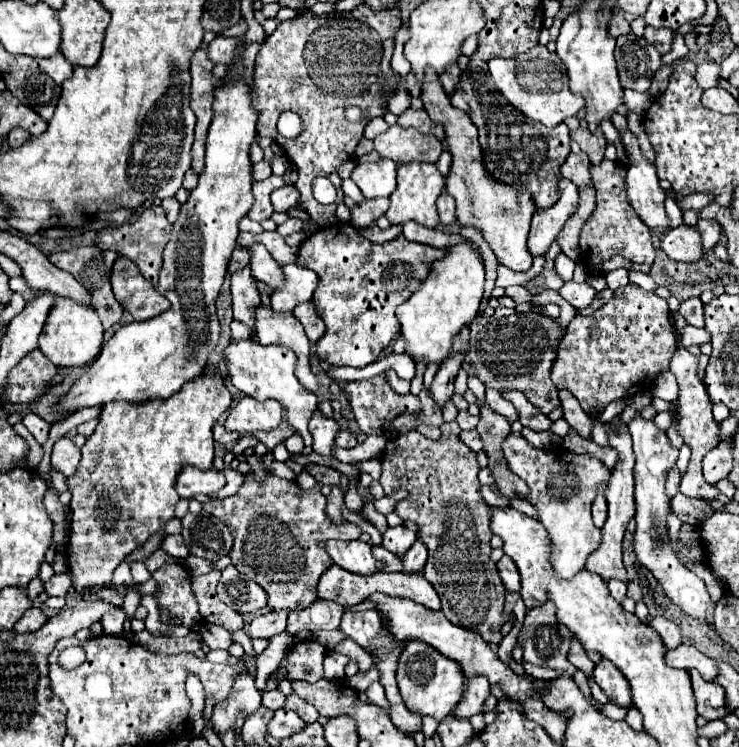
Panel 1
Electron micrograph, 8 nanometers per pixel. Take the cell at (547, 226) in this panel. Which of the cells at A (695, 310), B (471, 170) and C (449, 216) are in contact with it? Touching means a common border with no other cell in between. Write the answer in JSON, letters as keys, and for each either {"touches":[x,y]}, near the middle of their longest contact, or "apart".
{"A":"apart","B":{"touches":[528,234]},"C":"apart"}

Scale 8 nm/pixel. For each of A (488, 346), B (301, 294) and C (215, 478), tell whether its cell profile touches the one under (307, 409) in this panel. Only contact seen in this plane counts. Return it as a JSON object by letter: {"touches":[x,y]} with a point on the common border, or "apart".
{"A":"apart","B":"apart","C":"apart"}

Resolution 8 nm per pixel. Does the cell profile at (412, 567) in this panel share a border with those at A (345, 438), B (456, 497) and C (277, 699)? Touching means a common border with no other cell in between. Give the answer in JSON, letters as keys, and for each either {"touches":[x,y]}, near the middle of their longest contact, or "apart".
{"A":"apart","B":{"touches":[427,552]},"C":"apart"}

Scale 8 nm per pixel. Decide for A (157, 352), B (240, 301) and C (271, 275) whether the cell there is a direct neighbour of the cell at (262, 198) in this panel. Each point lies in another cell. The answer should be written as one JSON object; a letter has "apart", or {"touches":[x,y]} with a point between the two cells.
{"A":{"touches":[251,207]},"B":"apart","C":"apart"}

